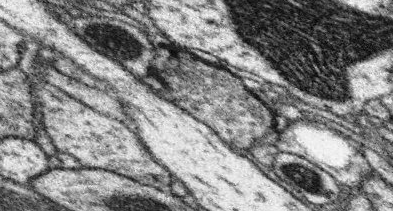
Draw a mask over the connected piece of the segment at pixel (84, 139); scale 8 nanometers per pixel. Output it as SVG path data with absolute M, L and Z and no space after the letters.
M27 39L16 66L22 73L27 73L32 83L31 89L34 89L33 93L36 95L35 102L40 104L42 112L42 126L57 151L76 157L83 168L106 170L161 190L168 189L174 177L166 167L162 167L152 158L152 154L148 152L148 148L143 145L131 126L101 115L83 105L78 99L60 91L58 87L46 83L38 76L34 77L30 66L36 60L38 51L40 51L40 42Z

